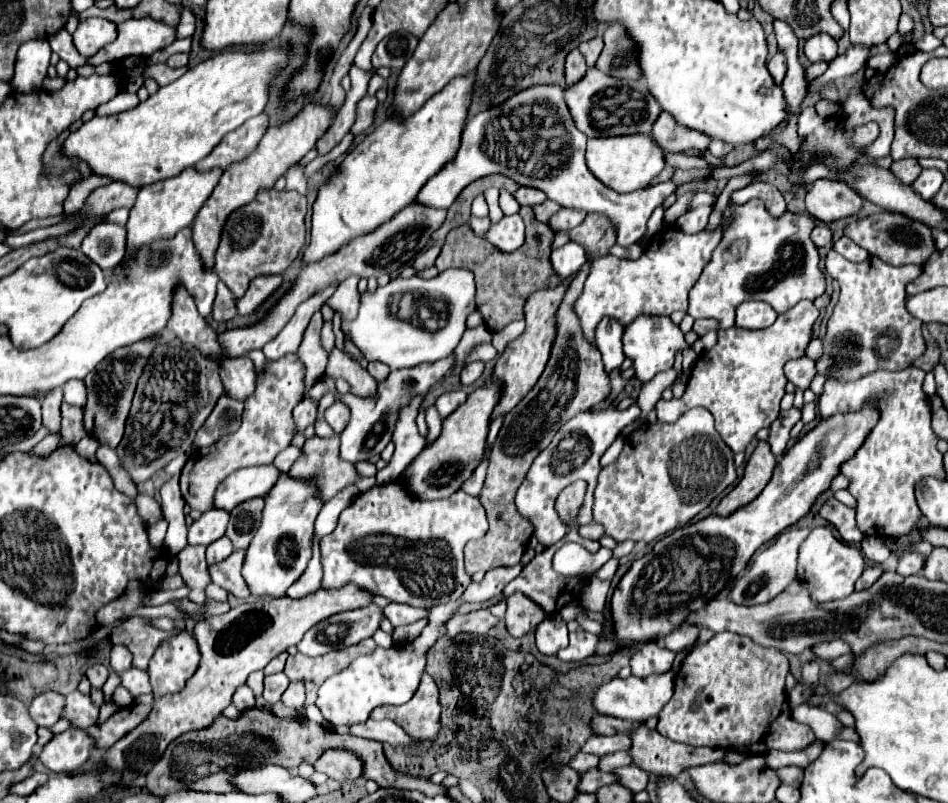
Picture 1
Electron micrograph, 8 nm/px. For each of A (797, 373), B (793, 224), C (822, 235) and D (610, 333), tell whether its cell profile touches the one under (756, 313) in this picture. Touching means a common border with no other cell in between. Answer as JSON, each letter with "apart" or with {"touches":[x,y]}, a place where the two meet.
{"A":"apart","B":{"touches":[755,300]},"C":"apart","D":"apart"}

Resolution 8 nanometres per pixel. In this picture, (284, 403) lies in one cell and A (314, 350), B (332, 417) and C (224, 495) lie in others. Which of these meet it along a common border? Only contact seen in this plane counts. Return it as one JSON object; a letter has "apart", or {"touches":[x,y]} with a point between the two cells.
{"A":{"touches":[305,369]},"B":"apart","C":{"touches":[234,472]}}

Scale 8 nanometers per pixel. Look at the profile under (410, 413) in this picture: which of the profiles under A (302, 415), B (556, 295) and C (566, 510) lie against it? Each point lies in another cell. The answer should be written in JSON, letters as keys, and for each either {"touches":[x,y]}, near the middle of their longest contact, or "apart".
{"A":"apart","B":"apart","C":"apart"}

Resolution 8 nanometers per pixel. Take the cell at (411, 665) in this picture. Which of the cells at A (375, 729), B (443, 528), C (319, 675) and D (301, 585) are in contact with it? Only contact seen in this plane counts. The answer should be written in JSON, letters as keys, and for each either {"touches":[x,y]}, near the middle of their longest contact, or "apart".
{"A":{"touches":[360,722]},"B":{"touches":[443,603]},"C":{"touches":[347,665]},"D":"apart"}

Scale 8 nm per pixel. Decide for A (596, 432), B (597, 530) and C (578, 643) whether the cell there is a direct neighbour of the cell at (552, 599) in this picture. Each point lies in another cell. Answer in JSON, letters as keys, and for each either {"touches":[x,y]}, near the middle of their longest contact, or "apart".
{"A":{"touches":[561,539]},"B":{"touches":[584,537]},"C":"apart"}

